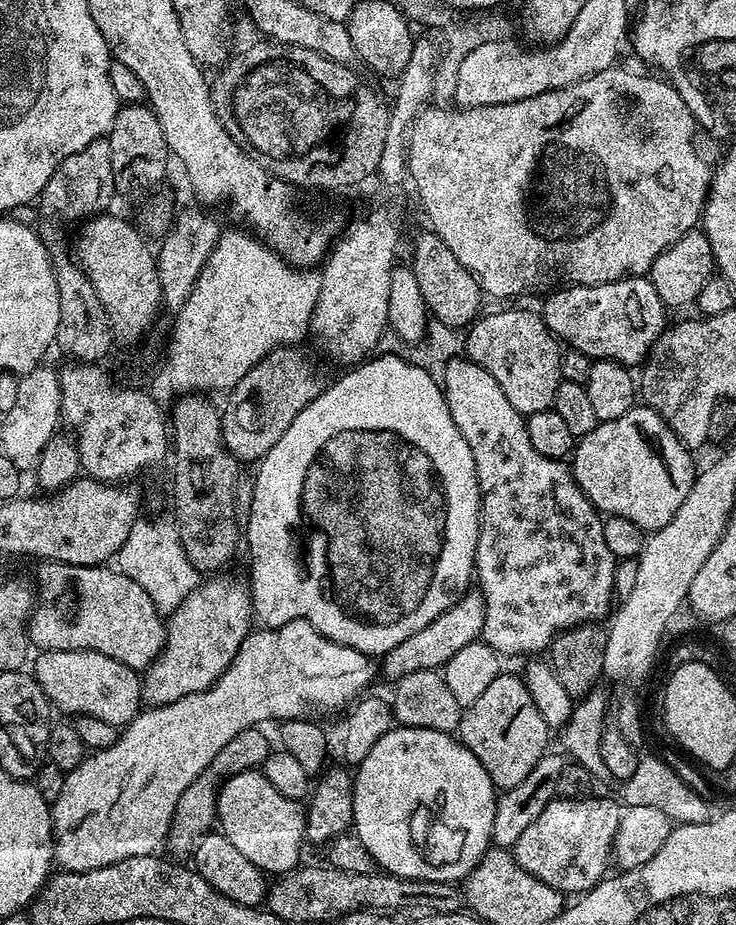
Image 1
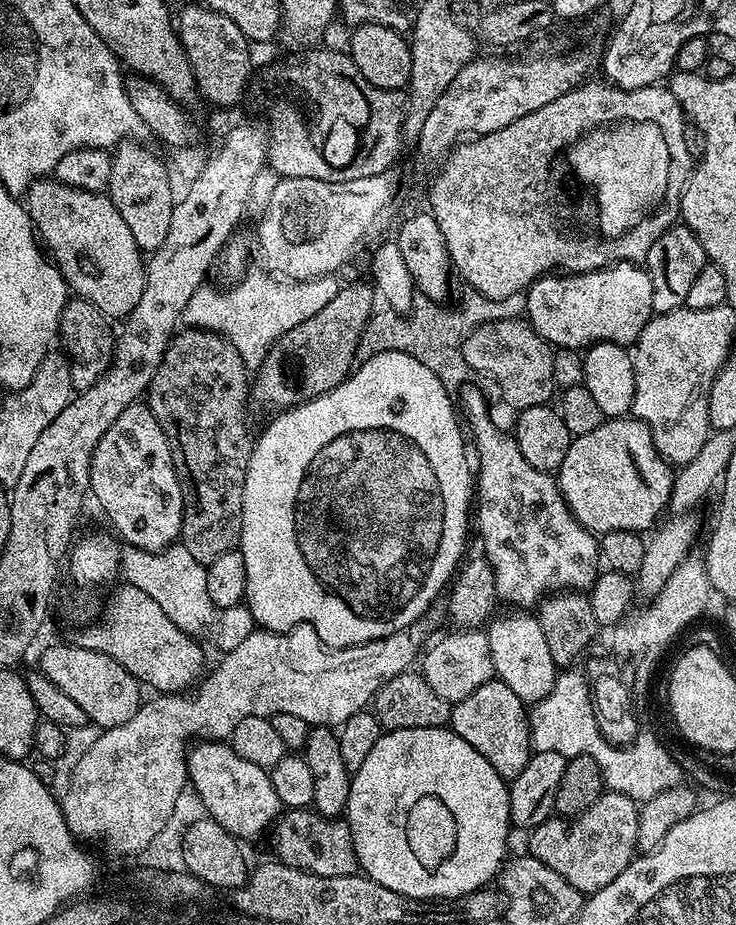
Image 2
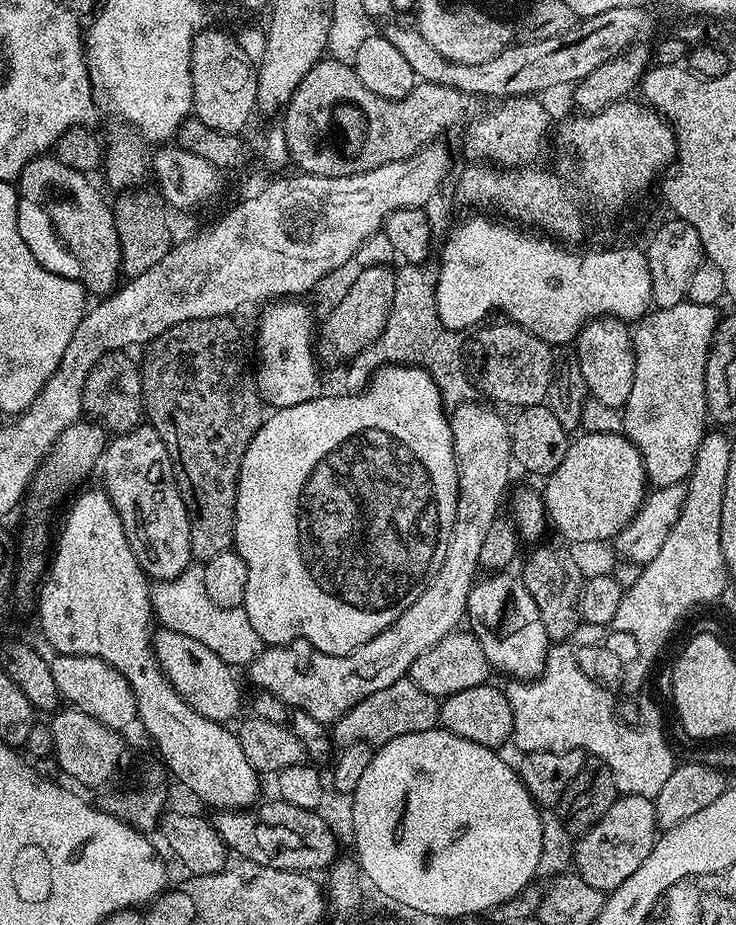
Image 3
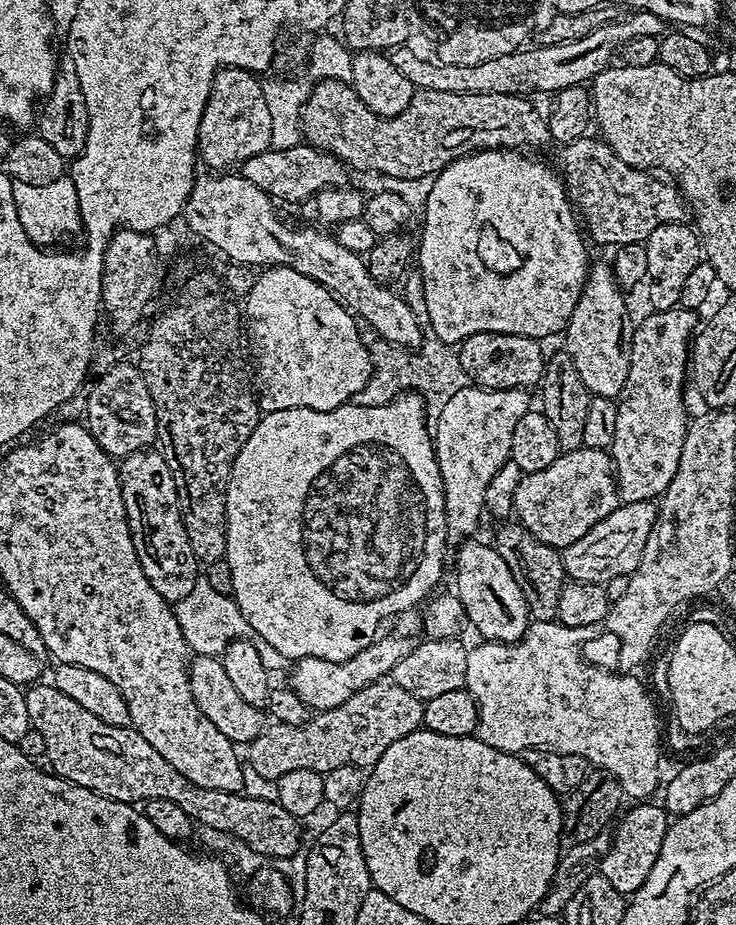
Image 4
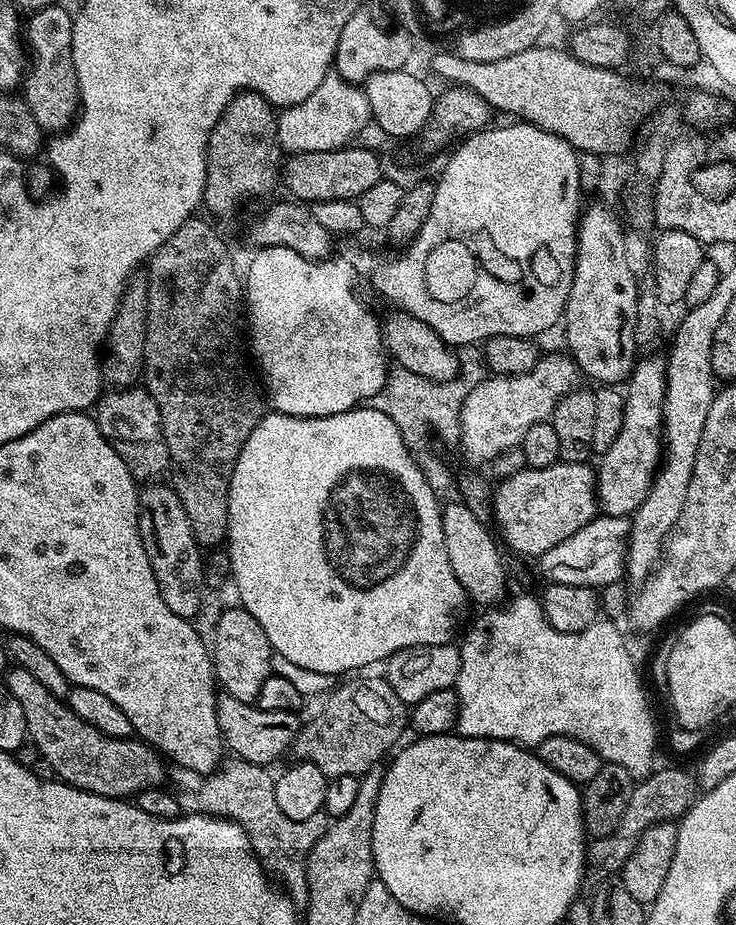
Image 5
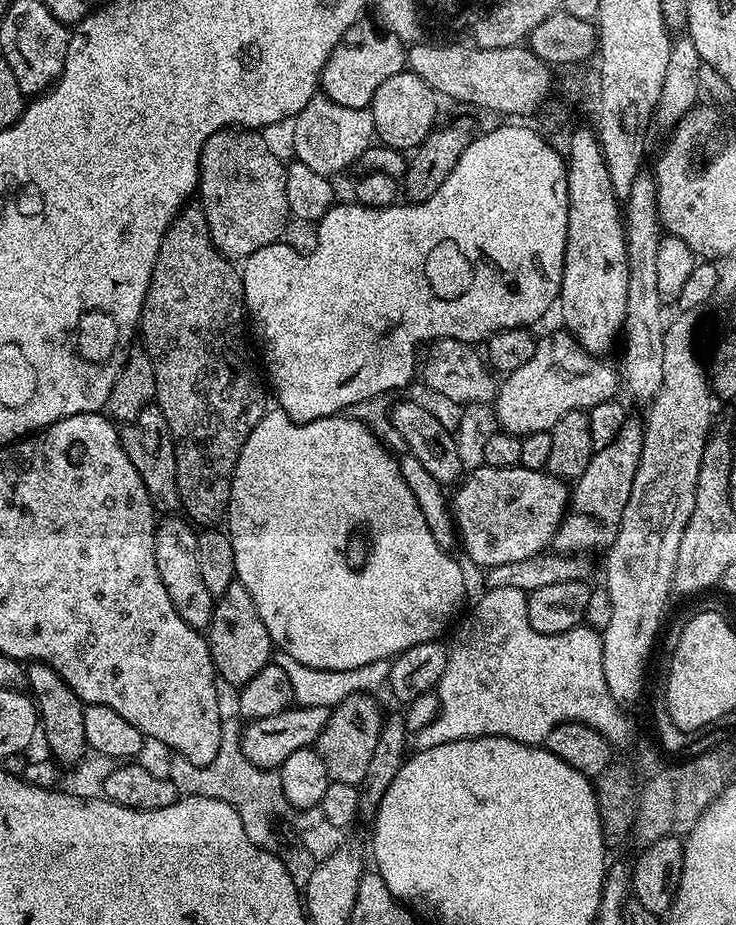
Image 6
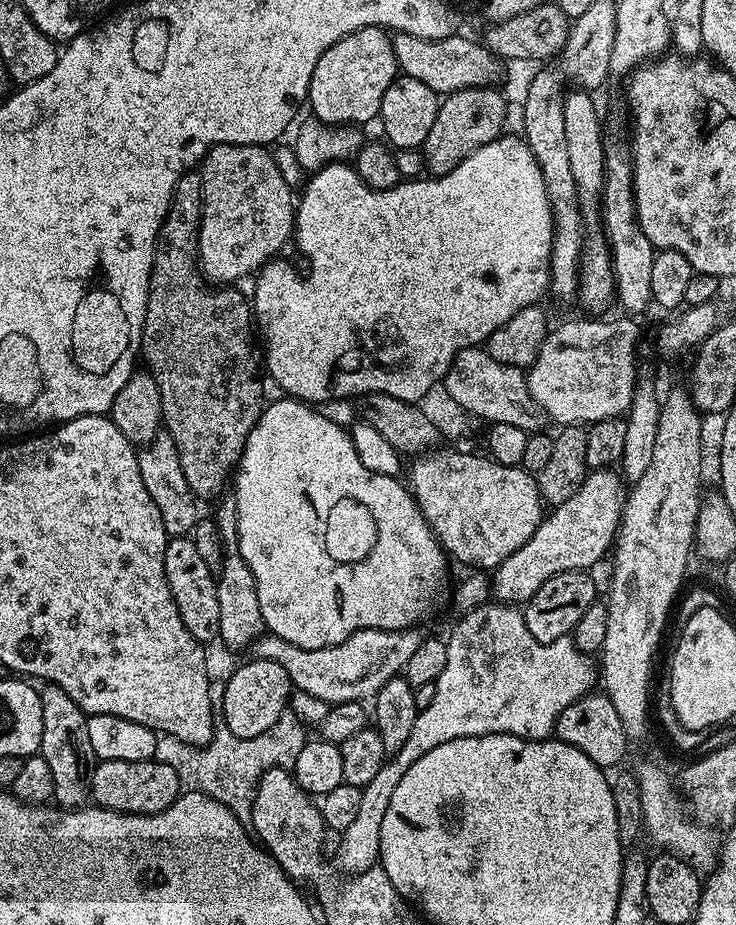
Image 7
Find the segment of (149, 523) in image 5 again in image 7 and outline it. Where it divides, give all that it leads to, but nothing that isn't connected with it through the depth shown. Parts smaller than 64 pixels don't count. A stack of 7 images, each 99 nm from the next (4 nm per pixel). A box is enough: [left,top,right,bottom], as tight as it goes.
[164,536,220,641]

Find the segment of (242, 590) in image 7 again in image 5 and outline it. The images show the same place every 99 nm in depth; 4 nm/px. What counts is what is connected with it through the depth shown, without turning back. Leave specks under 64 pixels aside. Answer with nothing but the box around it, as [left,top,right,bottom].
[210,606,273,704]

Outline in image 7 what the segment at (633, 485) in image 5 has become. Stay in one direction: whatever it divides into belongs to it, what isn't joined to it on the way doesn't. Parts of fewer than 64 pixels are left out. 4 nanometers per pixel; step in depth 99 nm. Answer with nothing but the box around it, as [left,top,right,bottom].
[490,468,628,606]

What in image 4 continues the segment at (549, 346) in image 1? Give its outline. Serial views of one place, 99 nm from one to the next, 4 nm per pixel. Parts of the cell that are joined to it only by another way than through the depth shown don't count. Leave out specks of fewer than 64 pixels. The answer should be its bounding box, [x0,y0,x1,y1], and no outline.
[458,334,546,390]

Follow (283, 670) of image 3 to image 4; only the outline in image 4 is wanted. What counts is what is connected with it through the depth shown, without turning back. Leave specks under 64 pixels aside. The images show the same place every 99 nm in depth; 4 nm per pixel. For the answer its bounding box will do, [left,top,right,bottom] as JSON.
[290,386,530,712]

